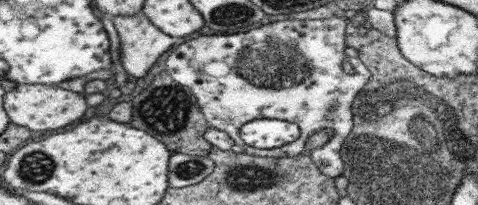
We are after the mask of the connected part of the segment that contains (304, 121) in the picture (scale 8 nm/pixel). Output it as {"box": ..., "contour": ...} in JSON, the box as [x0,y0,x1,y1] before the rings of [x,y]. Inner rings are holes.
{"box":[165,19,369,177],"contour":[[[296,19],[293,21],[275,21],[256,29],[233,35],[201,35],[189,39],[187,43],[177,45],[165,59],[165,72],[170,78],[185,86],[194,96],[199,111],[203,114],[208,127],[224,132],[234,144],[243,148],[246,154],[259,157],[293,157],[303,151],[303,145],[308,137],[321,129],[332,130],[328,141],[309,151],[310,160],[320,169],[321,173],[329,177],[342,175],[344,163],[340,158],[340,147],[352,132],[352,101],[357,92],[368,83],[369,71],[359,59],[346,58],[345,49],[345,21],[338,19]],[[291,49],[293,51],[293,75],[291,75]],[[347,61],[353,68],[353,73],[347,75],[341,69],[341,63]],[[254,119],[280,119],[293,123],[299,129],[299,137],[295,141],[274,147],[273,149],[257,149],[245,145],[239,138],[239,127]]]}

